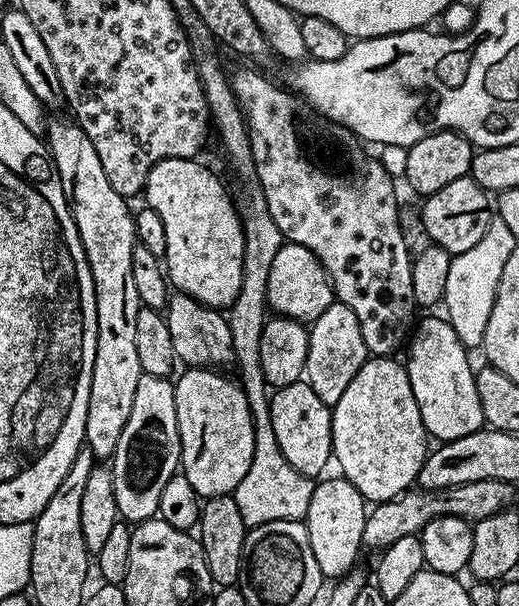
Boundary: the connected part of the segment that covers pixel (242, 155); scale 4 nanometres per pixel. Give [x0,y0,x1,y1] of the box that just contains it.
[187,30,315,529]

